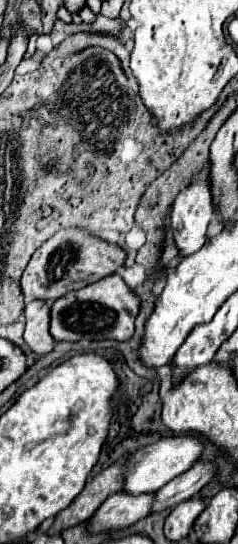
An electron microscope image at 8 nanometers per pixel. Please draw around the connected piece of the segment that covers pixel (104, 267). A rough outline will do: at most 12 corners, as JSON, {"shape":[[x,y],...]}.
{"shape":[[83,229],[33,253],[25,297],[51,303],[115,273],[125,253]]}

